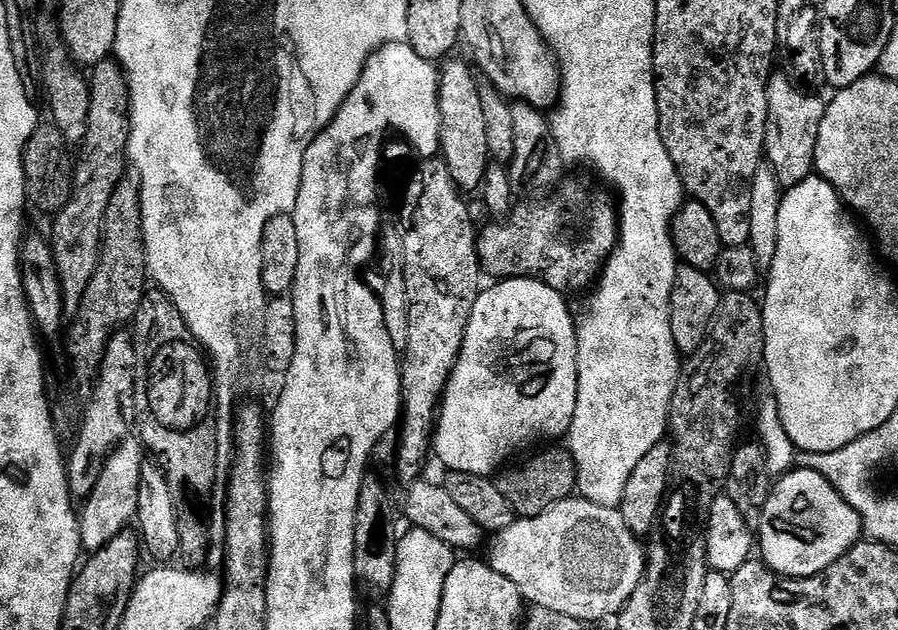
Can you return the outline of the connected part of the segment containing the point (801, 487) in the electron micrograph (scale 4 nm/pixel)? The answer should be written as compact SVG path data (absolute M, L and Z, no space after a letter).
M794 468L777 479L760 514L758 552L778 576L818 574L838 562L861 539L860 515L822 474L805 468Z

